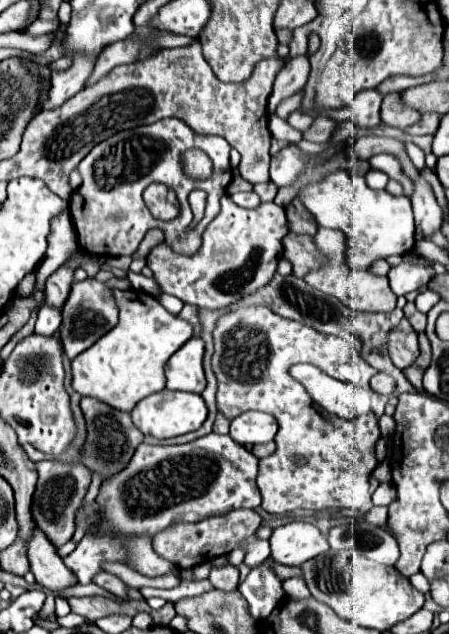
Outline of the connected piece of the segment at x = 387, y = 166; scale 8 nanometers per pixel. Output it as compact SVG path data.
M382 153L382 155L376 155L370 159L370 165L372 169L378 169L382 173L386 173L390 179L396 179L402 187L404 187L404 193L410 195L412 193L412 181L404 175L404 171L400 169L400 159L396 159L394 155L388 155L388 153Z

